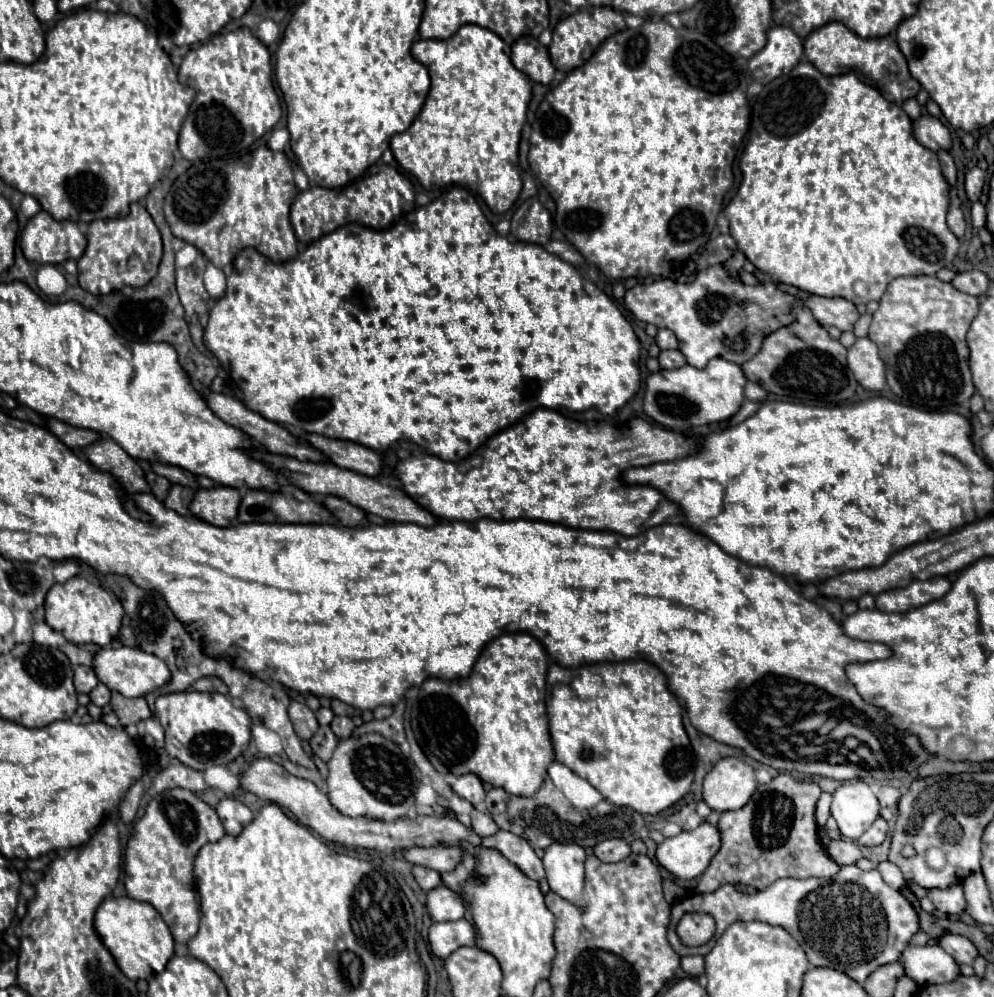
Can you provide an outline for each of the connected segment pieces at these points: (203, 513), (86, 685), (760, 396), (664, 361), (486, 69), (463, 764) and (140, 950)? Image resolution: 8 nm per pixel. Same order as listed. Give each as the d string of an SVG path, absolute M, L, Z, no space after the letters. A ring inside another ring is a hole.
M214 486L210 490L200 488L190 504L190 512L196 518L206 520L214 526L232 526L232 520L236 520L236 516L238 516L238 508L240 508L240 492L230 486Z
M76 666L74 668L74 686L78 692L88 694L98 684L98 678L90 666Z
M748 382L748 384L746 384L746 398L748 398L748 400L756 400L756 402L764 402L764 400L768 398L768 392L766 392L760 384Z
M664 350L664 352L660 352L658 360L664 370L674 370L674 368L680 368L686 364L684 354L680 350Z
M466 24L446 40L416 40L410 48L412 56L428 68L432 86L422 112L408 130L392 136L390 148L398 164L418 178L424 188L430 186L462 186L478 194L494 214L506 212L522 190L518 172L518 142L526 124L526 108L532 94L532 84L524 72L514 68L510 46L494 32Z
M514 632L492 640L472 674L464 680L428 678L418 692L418 724L414 724L416 740L438 772L476 774L482 782L504 788L514 796L532 796L546 778L546 768L554 760L546 716L546 672L548 654L544 646L530 634Z
M128 896L106 898L94 916L94 928L100 936L102 944L112 952L118 968L130 980L152 978L154 974L166 968L166 962L174 956L174 940L172 934L162 920L162 916L148 902L132 900Z

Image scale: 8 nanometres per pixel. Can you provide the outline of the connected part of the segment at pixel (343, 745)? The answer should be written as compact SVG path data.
M380 734L340 740L328 760L328 798L344 816L368 816L392 822L410 812L414 804L414 776L408 770L406 756L392 740Z

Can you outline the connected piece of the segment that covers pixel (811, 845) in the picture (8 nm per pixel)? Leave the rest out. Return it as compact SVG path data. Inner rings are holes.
M778 774L772 782L758 786L752 800L744 808L736 812L722 812L718 820L718 832L720 832L722 846L712 858L706 872L700 876L696 892L714 892L716 888L724 884L734 884L734 886L744 884L756 890L764 890L774 880L786 878L786 876L788 878L812 878L812 876L832 878L836 876L836 872L840 872L840 864L836 864L828 856L824 844L820 844L820 838L818 838L818 824L816 824L814 810L816 810L816 802L820 794L822 790L814 782L798 782L790 774Z

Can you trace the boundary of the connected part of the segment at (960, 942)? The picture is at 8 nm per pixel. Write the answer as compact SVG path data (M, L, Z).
M944 934L942 940L940 940L940 946L942 946L958 964L968 964L968 966L972 966L974 960L978 958L976 946L974 946L968 938L958 936L958 934Z

